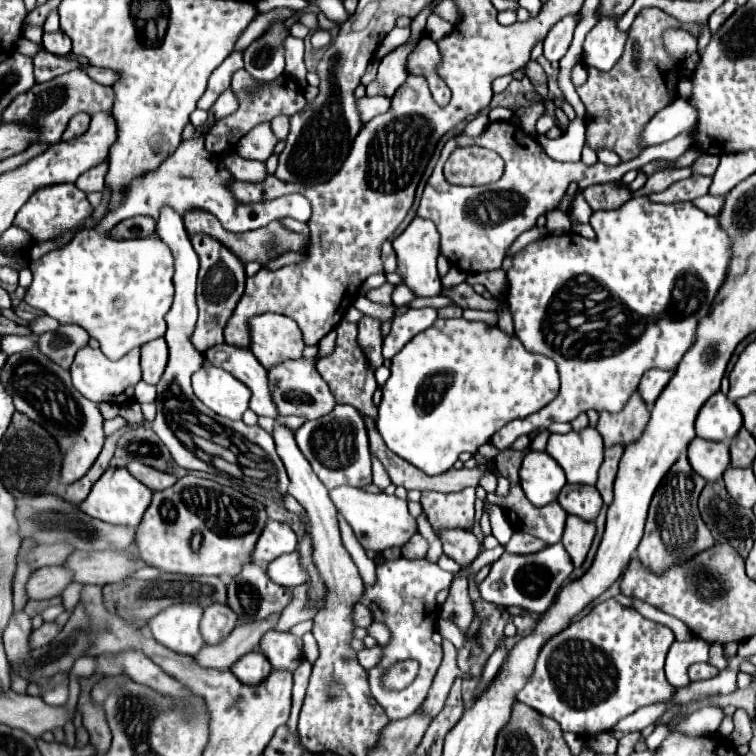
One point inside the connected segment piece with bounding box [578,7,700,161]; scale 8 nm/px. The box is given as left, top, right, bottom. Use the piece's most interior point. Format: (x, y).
(618, 103)

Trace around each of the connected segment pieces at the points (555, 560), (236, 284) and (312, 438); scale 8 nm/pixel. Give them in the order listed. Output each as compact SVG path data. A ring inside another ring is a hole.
M562 543L548 545L538 553L530 555L512 555L504 553L498 561L492 563L490 575L480 583L480 595L484 601L504 605L504 607L522 607L530 613L544 613L558 595L560 585L572 575L574 567L570 555L564 551Z
M196 233L190 239L192 239L192 245L200 257L198 291L196 291L200 315L198 315L196 329L190 337L190 341L200 353L206 353L210 347L224 343L224 327L226 327L236 303L240 301L240 295L244 293L246 271L244 271L244 263L228 247L224 247L218 239L214 239L206 233Z
M338 405L324 419L306 421L294 433L294 437L296 437L298 449L308 459L308 463L312 465L318 479L326 485L326 489L334 489L338 485L368 487L372 483L366 427L364 427L362 415L352 405Z

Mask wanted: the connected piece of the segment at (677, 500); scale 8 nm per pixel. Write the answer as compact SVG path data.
M680 455L680 459L672 465L672 471L666 475L666 479L662 479L660 487L656 489L646 519L644 537L634 553L634 557L654 575L662 575L674 565L688 563L696 555L708 551L708 547L714 545L714 539L704 521L700 519L696 507L698 495L704 485L706 481L692 471L686 455Z

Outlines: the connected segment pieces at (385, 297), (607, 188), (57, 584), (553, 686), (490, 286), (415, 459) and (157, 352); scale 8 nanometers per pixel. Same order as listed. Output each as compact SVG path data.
M384 283L382 287L370 289L370 291L366 293L366 297L368 297L370 301L376 301L376 303L390 303L390 293L392 293L392 289L394 289L394 285Z
M616 183L590 185L582 191L582 195L584 195L586 203L592 207L592 211L616 209L630 199L630 191L624 185L616 185Z
M64 567L36 569L26 583L26 595L28 599L34 599L34 601L46 601L46 599L58 597L70 581L72 581L72 575L68 575Z
M608 599L544 643L536 659L536 667L516 699L558 721L562 731L572 731L580 737L604 733L608 727L614 727L618 719L634 713L636 709L652 703L664 703L674 697L676 687L672 687L664 677L664 659L672 641L674 633L668 627L648 621L632 607L624 607L614 599Z
M494 269L494 271L488 271L488 273L470 273L466 277L466 283L470 283L470 285L482 283L492 297L498 297L498 295L504 297L506 295L506 287L508 287L506 273L502 269Z
M436 319L436 323L418 333L414 339L410 339L394 357L392 357L392 367L390 367L392 375L390 379L386 381L386 385L382 387L382 403L378 407L378 421L376 421L376 427L378 427L378 433L382 435L386 447L390 451L394 451L398 457L402 457L404 461L412 463L414 467L418 467L420 471L424 471L426 475L440 475L448 469L454 467L454 463L458 461L458 455L462 451L468 451L468 453L476 453L480 445L484 445L486 441L490 441L490 437L502 429L506 423L514 421L514 419L522 419L522 417L528 417L536 411L540 411L544 405L548 405L556 395L558 395L558 389L560 389L560 379L558 379L558 369L556 369L556 363L544 355L536 355L536 353L530 353L524 349L524 345L516 339L516 335L508 337L506 333L502 333L498 327L490 327L486 323L474 323L474 321L466 321L466 319Z
M162 337L142 345L142 379L150 385L158 385L166 369L166 361L168 361L168 347Z

